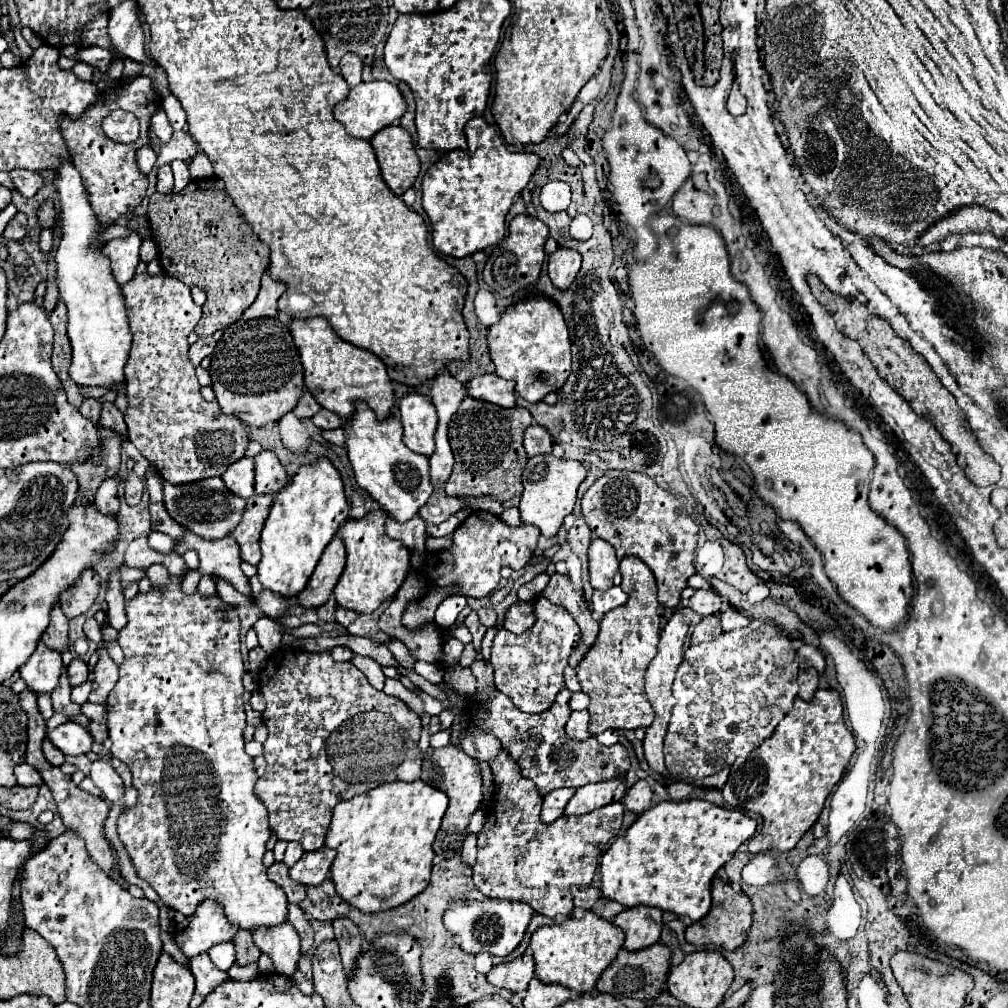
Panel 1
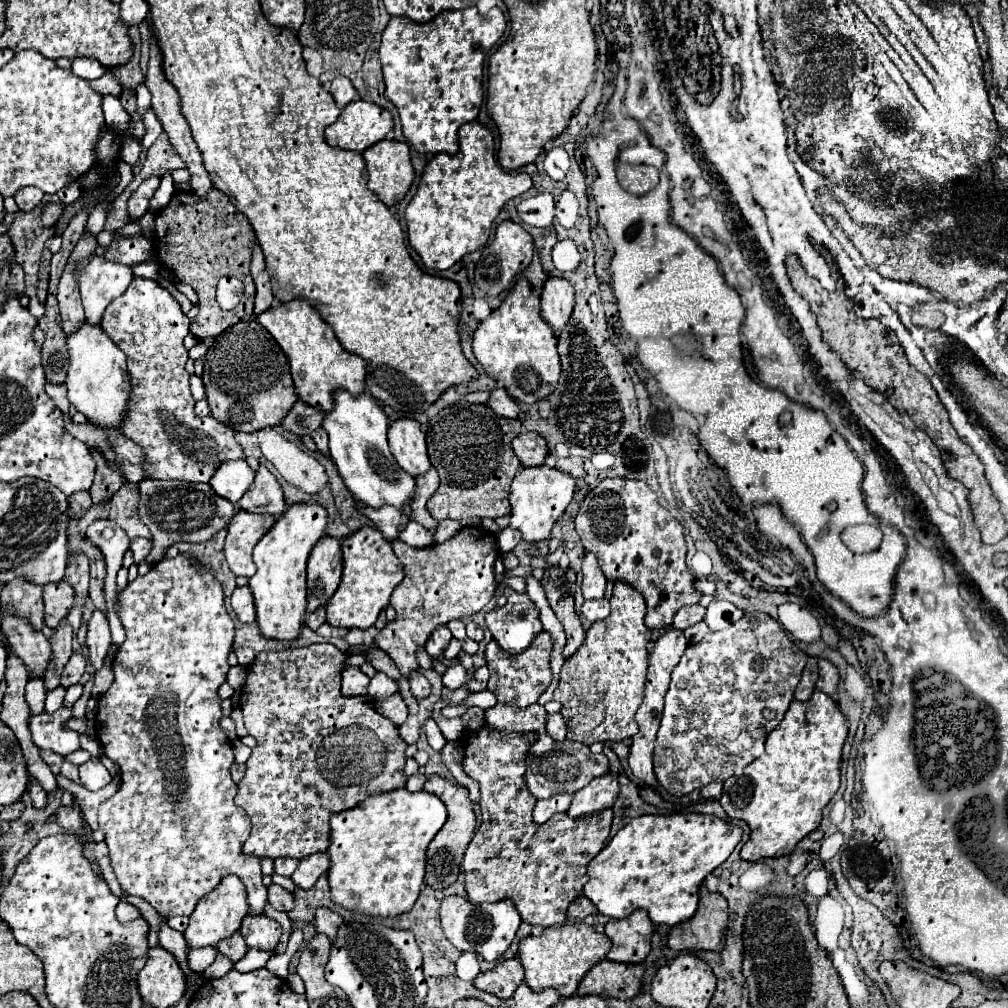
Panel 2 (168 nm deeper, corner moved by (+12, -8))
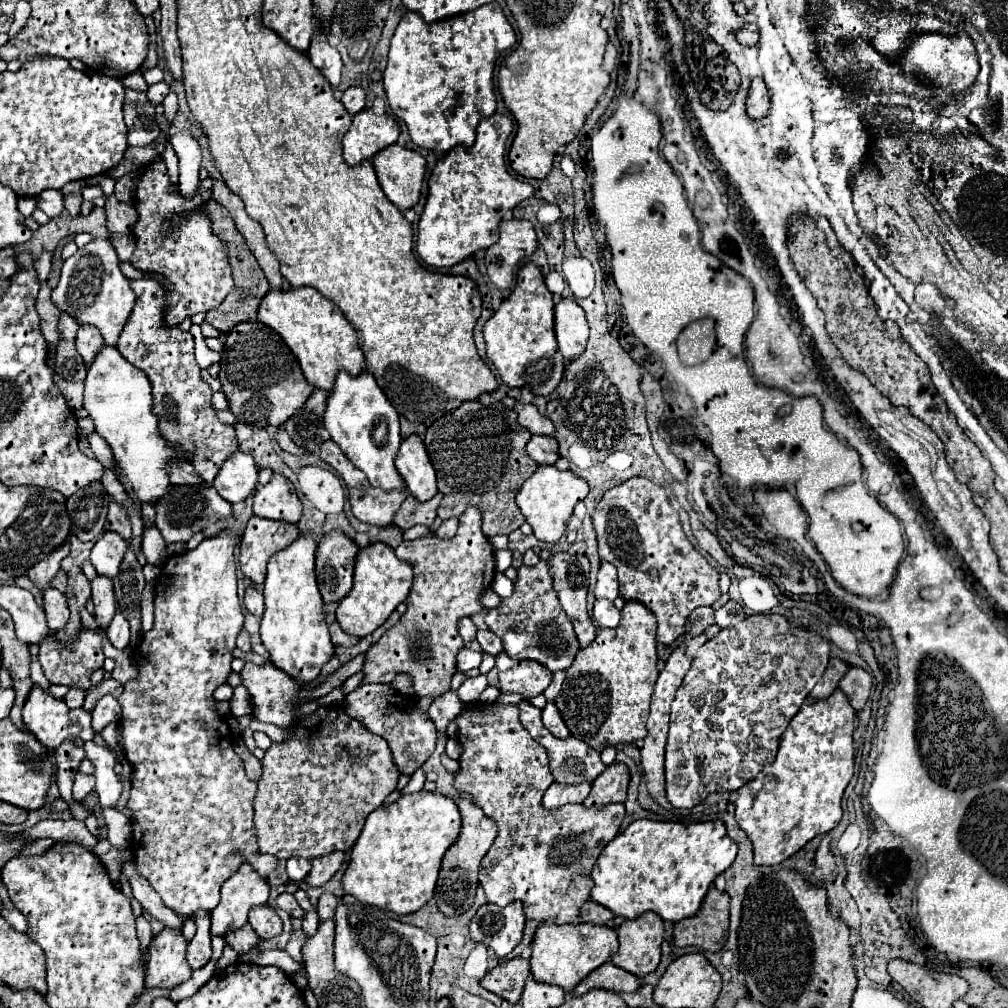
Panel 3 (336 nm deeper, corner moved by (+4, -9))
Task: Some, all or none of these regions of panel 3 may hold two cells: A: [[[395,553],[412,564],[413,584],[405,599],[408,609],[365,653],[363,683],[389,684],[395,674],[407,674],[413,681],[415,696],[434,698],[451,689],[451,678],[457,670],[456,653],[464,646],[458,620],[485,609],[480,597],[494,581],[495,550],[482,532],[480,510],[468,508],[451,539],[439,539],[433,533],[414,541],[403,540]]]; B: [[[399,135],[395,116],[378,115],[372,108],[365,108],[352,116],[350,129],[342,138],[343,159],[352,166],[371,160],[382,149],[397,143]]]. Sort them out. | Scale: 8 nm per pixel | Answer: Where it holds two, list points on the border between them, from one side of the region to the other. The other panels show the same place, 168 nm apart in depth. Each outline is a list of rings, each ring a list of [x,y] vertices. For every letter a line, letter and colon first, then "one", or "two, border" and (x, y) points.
A: one
B: one

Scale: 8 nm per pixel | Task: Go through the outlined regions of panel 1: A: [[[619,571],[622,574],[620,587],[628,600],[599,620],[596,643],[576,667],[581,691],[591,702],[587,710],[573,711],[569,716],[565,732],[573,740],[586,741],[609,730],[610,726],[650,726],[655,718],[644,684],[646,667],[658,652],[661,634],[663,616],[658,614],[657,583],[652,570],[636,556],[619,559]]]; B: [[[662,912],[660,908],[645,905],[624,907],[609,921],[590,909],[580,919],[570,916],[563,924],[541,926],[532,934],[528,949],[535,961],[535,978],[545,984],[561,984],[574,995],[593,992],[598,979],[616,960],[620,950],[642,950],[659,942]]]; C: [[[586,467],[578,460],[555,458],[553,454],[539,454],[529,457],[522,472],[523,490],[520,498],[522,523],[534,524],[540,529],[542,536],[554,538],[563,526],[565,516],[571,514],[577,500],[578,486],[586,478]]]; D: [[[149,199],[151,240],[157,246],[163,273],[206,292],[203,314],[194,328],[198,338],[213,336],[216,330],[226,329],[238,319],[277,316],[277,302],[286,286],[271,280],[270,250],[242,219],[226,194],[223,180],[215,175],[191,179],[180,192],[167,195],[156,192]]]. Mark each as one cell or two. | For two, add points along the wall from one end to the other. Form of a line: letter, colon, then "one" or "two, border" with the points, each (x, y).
A: two, border (587, 709), (589, 714), (588, 731), (593, 736)
B: two, border (612, 922), (624, 934), (623, 948)
C: one
D: two, border (268, 271), (261, 276), (259, 289), (251, 303), (239, 316), (240, 318)

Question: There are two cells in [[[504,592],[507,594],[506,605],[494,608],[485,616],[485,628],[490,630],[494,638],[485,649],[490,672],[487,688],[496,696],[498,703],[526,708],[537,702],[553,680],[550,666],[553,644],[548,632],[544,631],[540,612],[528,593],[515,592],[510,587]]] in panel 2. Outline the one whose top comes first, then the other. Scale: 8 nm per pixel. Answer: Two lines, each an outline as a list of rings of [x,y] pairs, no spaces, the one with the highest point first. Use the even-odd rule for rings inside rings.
[[[508,587],[504,592],[508,602],[486,614],[485,628],[504,653],[521,653],[544,631],[540,612],[526,591],[519,593]]]
[[[545,631],[539,632],[531,646],[521,653],[504,653],[495,641],[488,642],[485,649],[485,660],[490,672],[490,679],[487,680],[489,692],[496,696],[498,703],[515,705],[519,708],[526,708],[536,703],[553,680],[550,666],[552,650],[552,640]]]

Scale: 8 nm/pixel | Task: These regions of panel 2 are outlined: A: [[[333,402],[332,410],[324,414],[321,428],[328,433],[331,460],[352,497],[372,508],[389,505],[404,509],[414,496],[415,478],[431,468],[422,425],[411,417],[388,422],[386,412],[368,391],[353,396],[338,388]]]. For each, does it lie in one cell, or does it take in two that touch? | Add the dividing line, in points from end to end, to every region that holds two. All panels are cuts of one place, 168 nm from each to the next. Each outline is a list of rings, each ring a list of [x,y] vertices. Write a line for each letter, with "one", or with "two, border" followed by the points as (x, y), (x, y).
A: two, border (391, 423), (386, 432), (389, 451), (395, 461), (414, 478)

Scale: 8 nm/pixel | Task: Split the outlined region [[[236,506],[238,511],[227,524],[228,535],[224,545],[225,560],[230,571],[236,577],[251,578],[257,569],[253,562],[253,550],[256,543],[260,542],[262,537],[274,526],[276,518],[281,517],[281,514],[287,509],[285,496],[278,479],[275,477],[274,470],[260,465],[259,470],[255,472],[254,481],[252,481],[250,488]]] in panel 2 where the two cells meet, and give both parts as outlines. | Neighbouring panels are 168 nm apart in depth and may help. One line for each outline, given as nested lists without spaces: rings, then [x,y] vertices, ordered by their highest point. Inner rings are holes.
[[[260,465],[250,488],[236,506],[245,512],[281,517],[286,512],[287,502],[274,470]]]
[[[238,509],[227,524],[225,560],[236,577],[254,576],[257,568],[253,562],[253,550],[275,522],[276,517],[272,515],[254,514]]]

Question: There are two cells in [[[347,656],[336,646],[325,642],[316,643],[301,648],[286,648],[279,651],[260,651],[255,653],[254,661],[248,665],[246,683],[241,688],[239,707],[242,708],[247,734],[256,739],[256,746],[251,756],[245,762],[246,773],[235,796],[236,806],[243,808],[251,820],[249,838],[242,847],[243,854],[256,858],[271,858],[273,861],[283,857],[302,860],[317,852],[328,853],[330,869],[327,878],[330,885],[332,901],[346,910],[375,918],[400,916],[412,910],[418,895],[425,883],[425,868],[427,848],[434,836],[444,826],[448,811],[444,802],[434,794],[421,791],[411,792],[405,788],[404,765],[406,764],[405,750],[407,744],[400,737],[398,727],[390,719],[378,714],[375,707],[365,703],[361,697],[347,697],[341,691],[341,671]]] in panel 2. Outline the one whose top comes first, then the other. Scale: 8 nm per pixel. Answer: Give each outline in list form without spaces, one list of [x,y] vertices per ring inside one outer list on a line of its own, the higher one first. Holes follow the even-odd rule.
[[[325,642],[316,643],[301,648],[286,648],[279,651],[260,651],[255,653],[254,661],[248,665],[246,683],[241,688],[239,707],[242,708],[247,734],[256,739],[256,746],[252,749],[251,756],[245,762],[246,773],[241,782],[238,783],[238,790],[235,796],[236,806],[243,808],[251,820],[251,831],[249,838],[242,847],[243,854],[256,858],[271,858],[273,861],[283,857],[290,857],[302,860],[317,852],[327,853],[331,843],[331,816],[339,812],[348,811],[361,804],[371,796],[385,794],[405,787],[404,765],[406,764],[405,750],[407,744],[400,737],[398,727],[390,719],[378,714],[375,707],[365,703],[361,697],[347,697],[341,691],[341,671],[347,656],[336,646]]]
[[[405,787],[371,796],[358,806],[331,816],[327,878],[332,901],[346,910],[380,919],[400,916],[412,910],[425,883],[427,848],[447,818],[446,805],[438,796],[424,789],[411,792]]]

